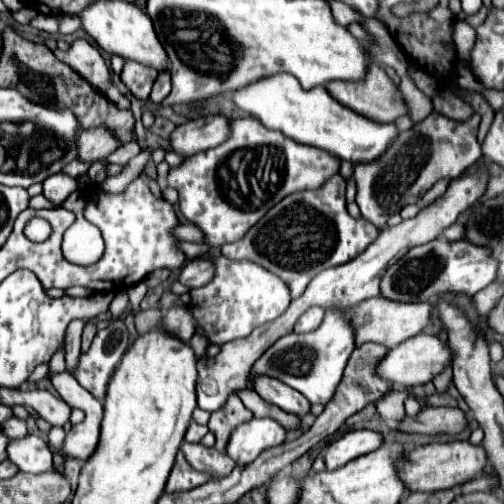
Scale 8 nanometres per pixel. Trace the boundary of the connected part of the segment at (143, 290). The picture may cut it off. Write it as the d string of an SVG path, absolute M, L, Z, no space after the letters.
M141 281L135 285L128 288L128 297L130 305L134 313L139 313L141 311L140 303L148 292L148 287Z

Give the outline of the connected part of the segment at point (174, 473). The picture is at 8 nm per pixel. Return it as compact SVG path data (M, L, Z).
M177 455L165 491L167 491L167 493L181 493L181 491L187 491L187 489L195 489L195 487L199 487L199 485L203 485L203 483L207 483L207 481L213 481L213 479L215 479L215 477L213 477L211 473L195 471L195 469L185 461L185 457Z

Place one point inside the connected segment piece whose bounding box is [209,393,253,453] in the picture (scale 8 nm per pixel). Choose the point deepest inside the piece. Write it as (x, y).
(222, 423)

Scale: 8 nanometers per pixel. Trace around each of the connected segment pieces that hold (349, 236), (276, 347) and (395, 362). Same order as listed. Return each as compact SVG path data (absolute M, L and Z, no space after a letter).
M329 177L317 189L287 195L269 213L233 245L223 245L221 253L229 259L249 259L281 277L291 289L291 297L299 297L307 283L327 267L343 265L361 253L379 235L365 219L353 219L345 207L345 179Z
M327 309L323 323L309 333L289 333L281 337L277 343L273 343L259 361L255 361L249 379L247 389L253 389L253 381L259 375L267 377L279 377L285 385L297 389L303 393L311 403L325 405L329 397L335 393L335 387L339 385L343 377L343 369L355 349L355 325L349 317L347 309Z
M419 333L417 337L411 337L409 341L405 341L405 345L397 345L389 351L389 357L385 357L379 365L379 373L381 377L393 381L395 387L413 387L413 385L423 385L433 381L439 373L443 373L443 369L453 365L453 349L449 347L447 341L441 341L437 335L431 333Z

